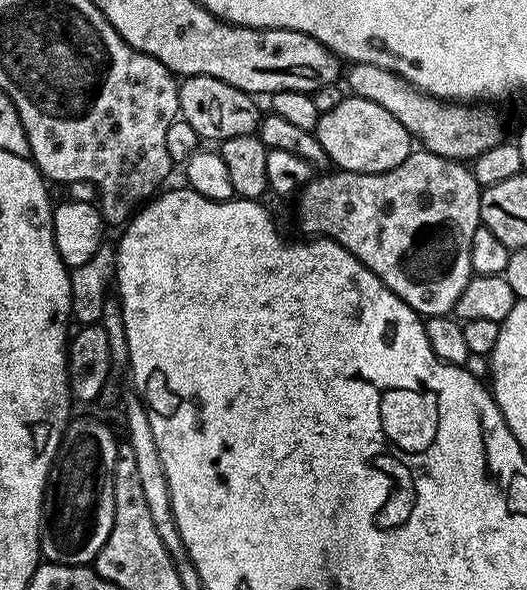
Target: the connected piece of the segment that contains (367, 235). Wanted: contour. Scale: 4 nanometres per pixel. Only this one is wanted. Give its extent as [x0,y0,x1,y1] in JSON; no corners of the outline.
[296,151,482,319]

